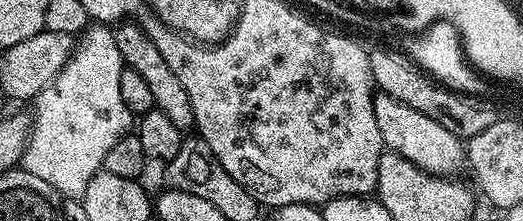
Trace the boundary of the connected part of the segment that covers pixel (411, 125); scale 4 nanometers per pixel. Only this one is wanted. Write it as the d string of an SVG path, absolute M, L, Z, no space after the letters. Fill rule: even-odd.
M378 92L373 99L375 107L375 123L379 123L379 135L383 135L383 143L390 153L398 153L403 159L413 161L423 171L437 173L441 177L457 175L467 165L467 149L462 138L451 135L447 127L435 123L435 119L427 119L423 111L415 111L415 107L407 107L407 103L399 103L391 95Z

